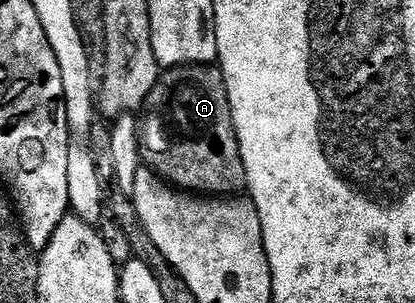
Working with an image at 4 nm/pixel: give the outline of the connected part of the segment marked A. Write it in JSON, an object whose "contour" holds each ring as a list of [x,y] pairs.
{"contour":[[[216,64],[211,65],[182,65],[180,69],[171,69],[162,72],[157,78],[155,87],[151,91],[151,95],[145,100],[143,106],[143,114],[139,121],[139,138],[140,148],[143,150],[143,161],[148,168],[152,169],[162,181],[190,194],[190,195],[237,195],[237,193],[246,188],[245,184],[245,168],[243,167],[243,159],[239,151],[239,143],[237,142],[237,132],[233,126],[233,116],[231,115],[231,107],[229,106],[229,96],[227,95],[227,87],[225,86],[225,77],[221,74],[220,68]]]}

